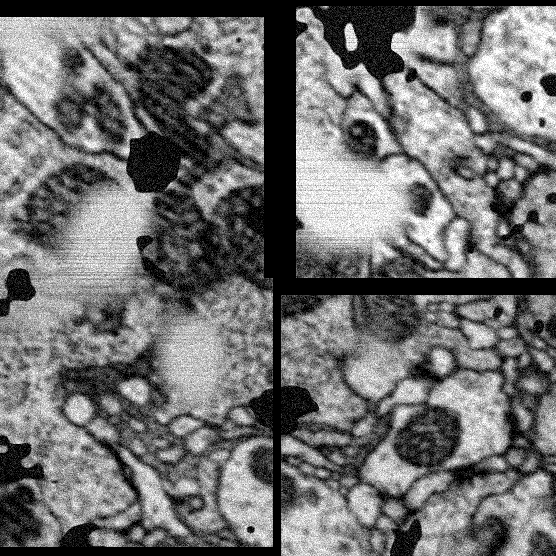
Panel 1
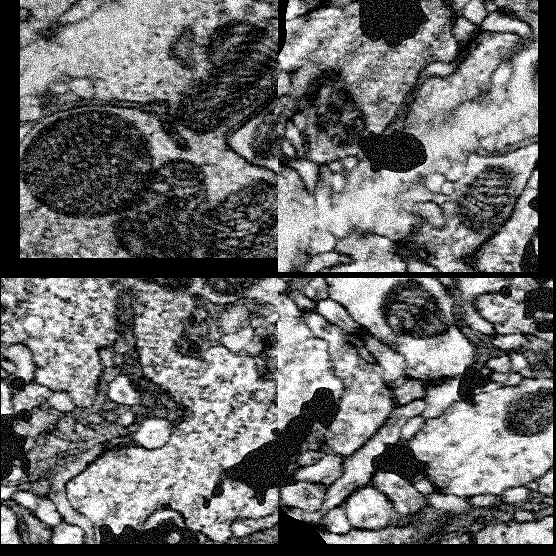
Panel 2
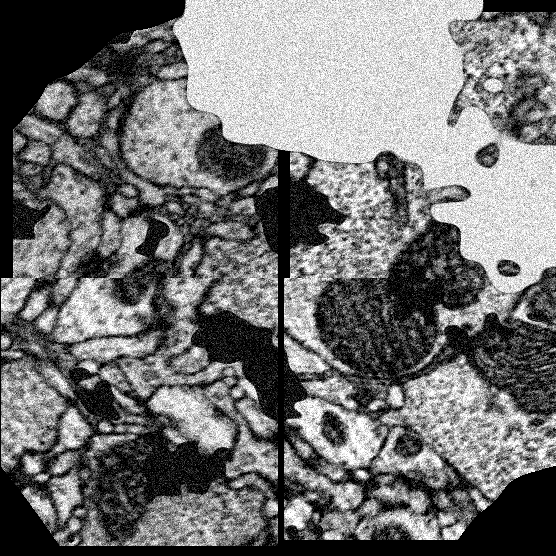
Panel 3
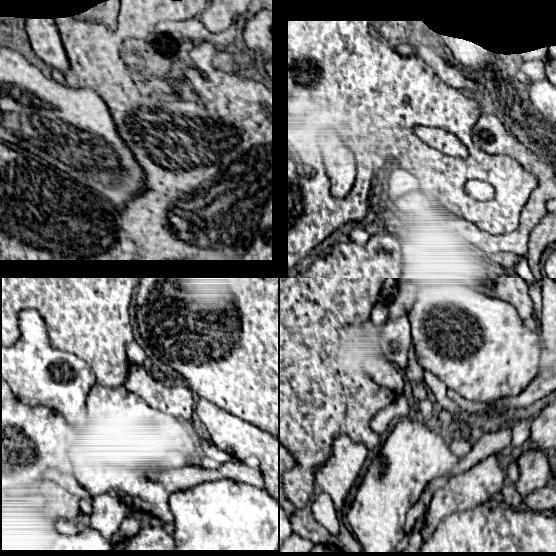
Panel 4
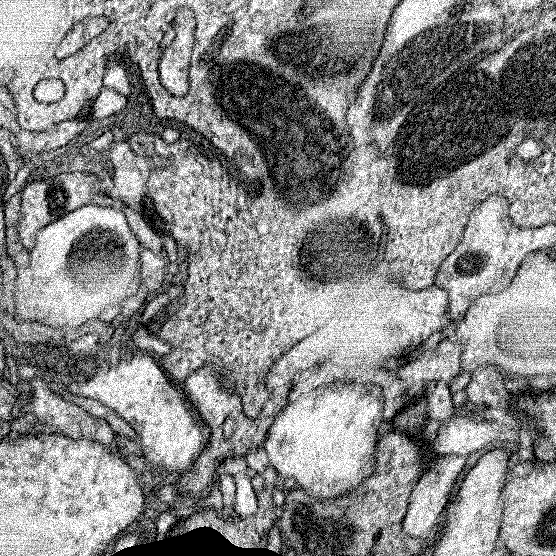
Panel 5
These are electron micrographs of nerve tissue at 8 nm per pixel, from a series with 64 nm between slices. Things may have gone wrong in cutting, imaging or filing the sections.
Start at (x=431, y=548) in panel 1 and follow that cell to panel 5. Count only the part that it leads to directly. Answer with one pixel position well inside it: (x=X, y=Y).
(x=50, y=409)

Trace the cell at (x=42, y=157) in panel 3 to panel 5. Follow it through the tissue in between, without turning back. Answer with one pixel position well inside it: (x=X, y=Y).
(x=0, y=399)

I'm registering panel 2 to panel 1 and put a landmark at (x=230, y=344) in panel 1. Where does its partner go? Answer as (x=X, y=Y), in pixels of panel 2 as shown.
(x=64, y=294)

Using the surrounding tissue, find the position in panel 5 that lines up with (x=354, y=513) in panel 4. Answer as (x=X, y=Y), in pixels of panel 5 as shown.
(x=202, y=431)

